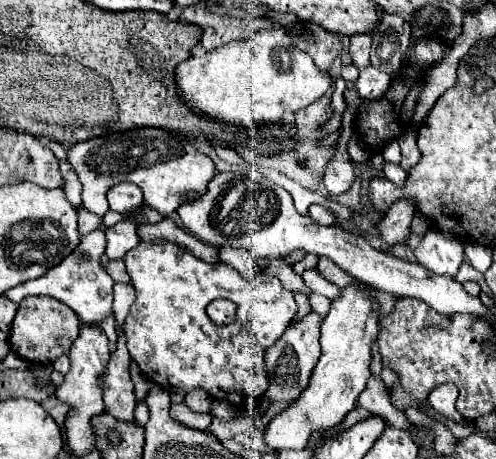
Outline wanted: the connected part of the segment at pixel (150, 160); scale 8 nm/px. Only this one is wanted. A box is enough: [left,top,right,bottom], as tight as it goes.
[68,128,216,218]

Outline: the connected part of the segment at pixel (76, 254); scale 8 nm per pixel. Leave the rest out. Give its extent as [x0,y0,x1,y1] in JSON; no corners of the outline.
[4,230,114,326]

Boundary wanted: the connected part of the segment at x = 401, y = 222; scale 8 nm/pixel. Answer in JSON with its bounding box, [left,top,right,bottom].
[378,200,416,244]

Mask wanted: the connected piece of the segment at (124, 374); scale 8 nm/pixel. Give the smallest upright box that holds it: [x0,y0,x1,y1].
[104,335,136,422]

